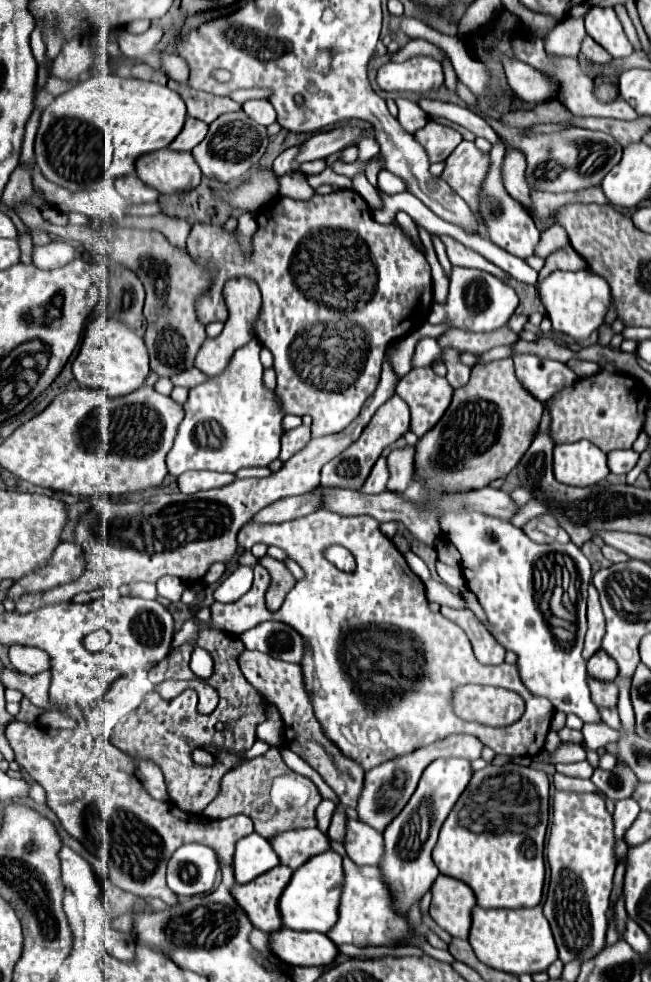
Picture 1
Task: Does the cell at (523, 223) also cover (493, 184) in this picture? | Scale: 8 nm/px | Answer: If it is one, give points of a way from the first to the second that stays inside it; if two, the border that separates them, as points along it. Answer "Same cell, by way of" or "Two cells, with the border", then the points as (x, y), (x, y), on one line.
Same cell, by way of (508, 204)

